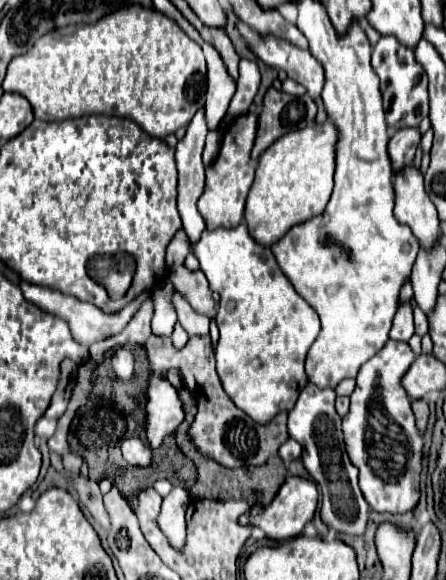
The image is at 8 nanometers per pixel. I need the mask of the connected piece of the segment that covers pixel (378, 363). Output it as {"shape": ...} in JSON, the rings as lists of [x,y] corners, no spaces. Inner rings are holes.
{"shape":[[[386,342],[386,346],[362,366],[356,390],[350,396],[350,412],[342,420],[344,444],[350,462],[360,470],[360,490],[374,512],[404,514],[420,500],[420,472],[424,440],[416,428],[410,396],[400,380],[414,362],[414,352],[406,342]]]}

